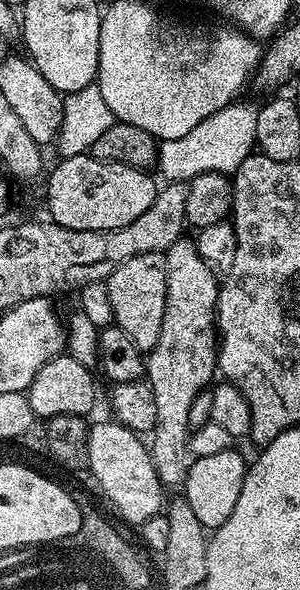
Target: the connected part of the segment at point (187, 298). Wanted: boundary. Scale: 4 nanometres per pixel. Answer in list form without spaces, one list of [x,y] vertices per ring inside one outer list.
[[[181,237],[174,241],[166,252],[166,258],[166,317],[162,317],[158,345],[154,345],[154,349],[146,355],[146,382],[150,389],[154,389],[158,412],[158,421],[150,433],[150,450],[161,485],[166,489],[180,489],[193,461],[188,449],[190,405],[194,405],[194,397],[198,397],[198,393],[213,382],[212,374],[215,376],[218,371],[216,302],[220,296],[220,283],[210,265],[202,261],[191,238]]]

